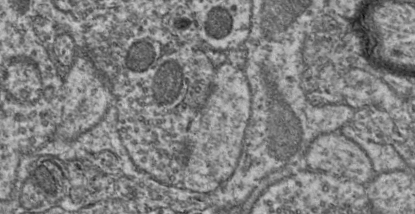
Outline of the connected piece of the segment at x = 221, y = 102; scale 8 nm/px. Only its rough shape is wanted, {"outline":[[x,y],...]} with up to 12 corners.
{"outline":[[225,62],[187,130],[181,186],[233,174],[251,115],[243,69]]}

